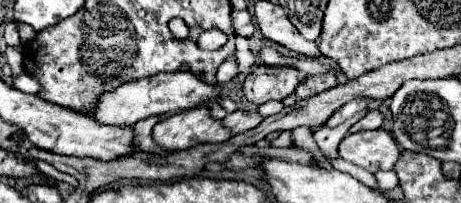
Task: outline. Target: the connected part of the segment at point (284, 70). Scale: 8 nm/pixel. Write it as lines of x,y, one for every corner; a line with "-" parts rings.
259,64
245,78
245,98
261,106
269,100
283,100
295,92
303,74
293,66
265,66

